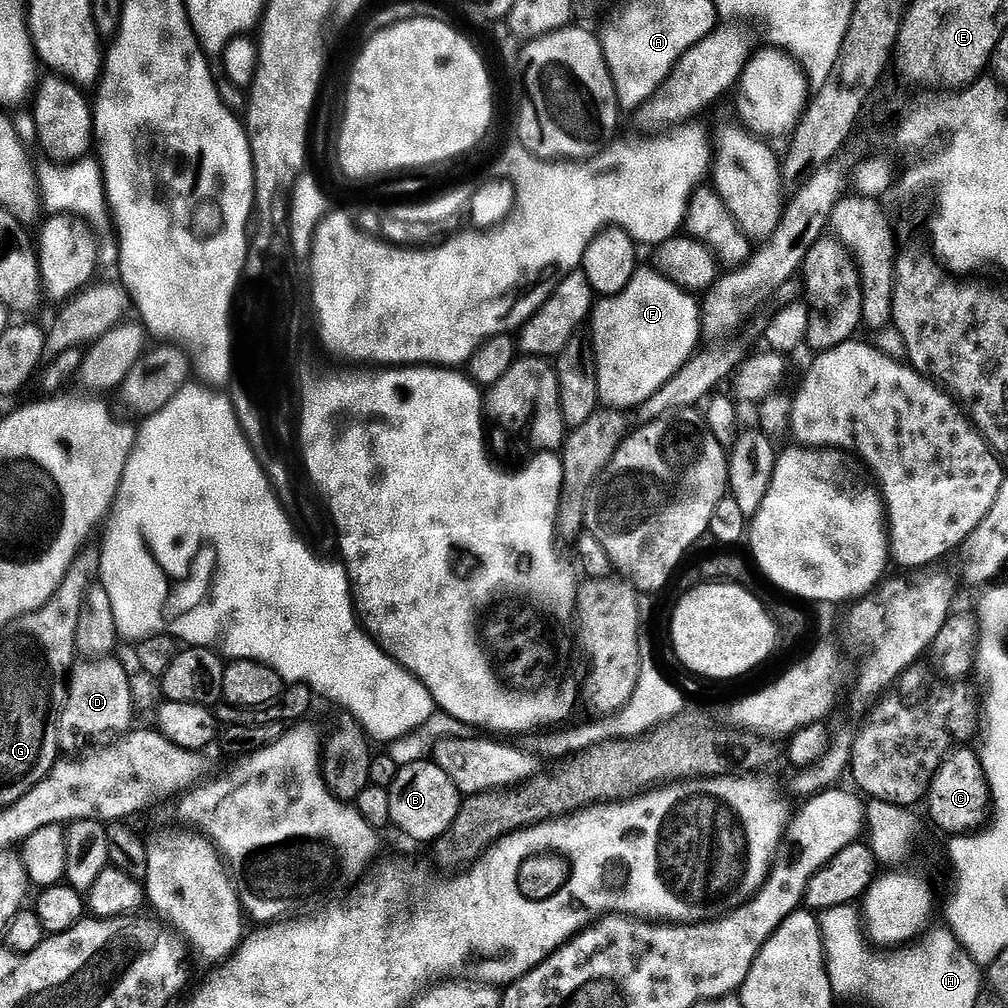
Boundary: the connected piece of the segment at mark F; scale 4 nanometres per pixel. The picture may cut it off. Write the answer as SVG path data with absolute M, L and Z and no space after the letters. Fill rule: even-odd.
M641 267L636 271L634 278L630 278L626 290L597 299L592 309L590 343L592 355L596 358L598 394L601 405L612 410L639 408L642 402L646 402L646 398L650 398L650 394L666 386L666 382L674 378L677 370L692 359L698 348L696 343L702 340L700 304L697 297L674 286L674 282L670 282L651 267L648 268Z

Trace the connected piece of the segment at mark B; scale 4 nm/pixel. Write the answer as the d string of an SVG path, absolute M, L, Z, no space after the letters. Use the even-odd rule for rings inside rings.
M431 759L405 763L398 778L387 788L390 794L390 824L405 832L412 840L435 842L447 834L460 809L461 794L450 782L450 774L439 768Z

